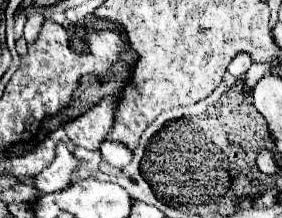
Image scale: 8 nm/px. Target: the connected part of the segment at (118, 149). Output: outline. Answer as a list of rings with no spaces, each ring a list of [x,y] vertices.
[[[103,141],[99,151],[101,151],[103,161],[107,161],[109,165],[119,167],[119,169],[125,169],[133,159],[133,151],[119,141]]]

